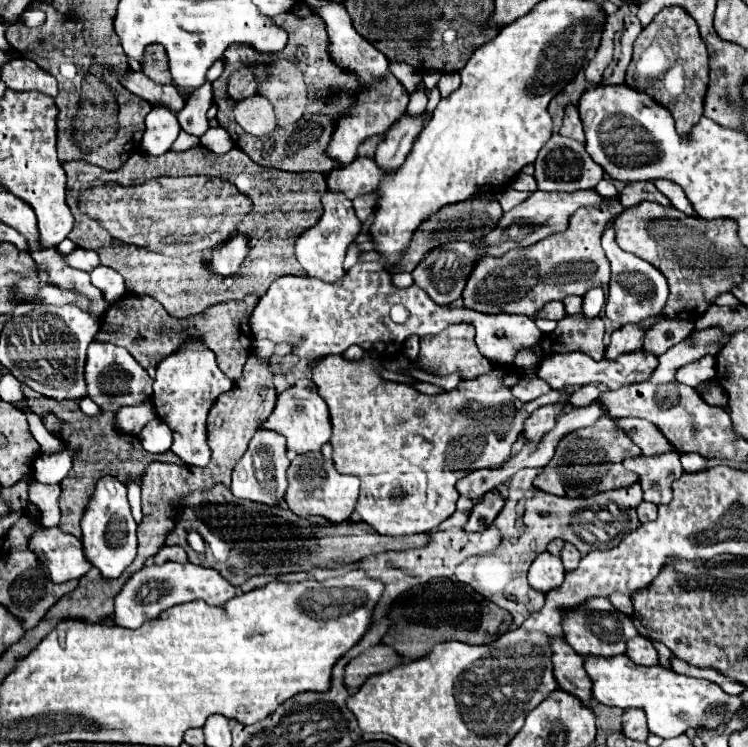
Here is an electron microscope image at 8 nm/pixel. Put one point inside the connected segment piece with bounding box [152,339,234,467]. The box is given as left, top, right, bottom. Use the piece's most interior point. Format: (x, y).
(187, 384)

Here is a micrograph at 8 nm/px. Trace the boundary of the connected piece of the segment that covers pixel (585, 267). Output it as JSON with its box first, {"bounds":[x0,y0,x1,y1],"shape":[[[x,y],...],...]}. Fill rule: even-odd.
{"bounds":[452,197,622,317],"shape":[[[610,197],[604,201],[602,207],[580,207],[568,221],[568,229],[564,233],[550,235],[542,239],[540,243],[528,247],[528,249],[514,249],[508,251],[508,255],[496,259],[490,255],[484,255],[476,269],[472,271],[462,297],[452,305],[452,307],[466,307],[474,309],[480,313],[518,313],[518,315],[528,315],[534,317],[534,313],[544,307],[548,301],[562,301],[568,295],[584,295],[592,287],[602,287],[608,285],[608,275],[610,275],[610,263],[600,247],[600,235],[604,227],[616,219],[622,211],[622,203],[618,197]]]}

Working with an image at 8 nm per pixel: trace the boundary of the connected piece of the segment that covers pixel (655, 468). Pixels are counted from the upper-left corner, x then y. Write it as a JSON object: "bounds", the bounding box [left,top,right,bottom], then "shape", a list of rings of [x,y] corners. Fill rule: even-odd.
{"bounds":[624,451,684,505],"shape":[[[676,451],[656,457],[640,455],[634,459],[626,459],[624,467],[640,475],[644,501],[656,505],[672,501],[672,481],[676,481],[684,473],[680,465],[680,455]]]}

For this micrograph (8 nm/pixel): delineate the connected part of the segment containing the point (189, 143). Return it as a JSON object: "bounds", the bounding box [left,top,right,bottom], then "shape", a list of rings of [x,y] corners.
{"bounds":[170,131,200,153],"shape":[[[180,131],[178,139],[172,143],[170,151],[178,151],[178,153],[180,153],[180,151],[188,151],[190,147],[194,147],[194,145],[198,145],[198,143],[200,143],[200,139],[196,139],[196,137],[192,137],[192,135]]]}

